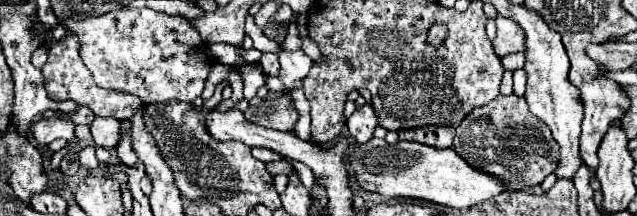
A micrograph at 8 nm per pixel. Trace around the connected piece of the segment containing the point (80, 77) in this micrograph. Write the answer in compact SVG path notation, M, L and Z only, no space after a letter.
M70 35L64 41L48 41L50 49L48 49L48 61L42 67L42 75L44 75L44 87L48 91L48 97L54 101L68 101L72 99L78 105L84 105L92 110L95 116L100 117L116 117L118 121L130 117L130 113L140 107L140 99L132 97L130 93L110 93L106 89L100 89L94 81L92 81L92 73L88 73L86 65L80 59L80 41L76 35Z

